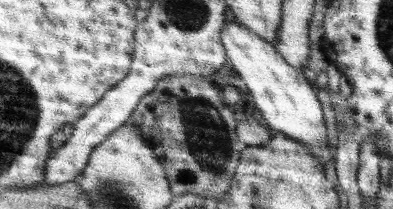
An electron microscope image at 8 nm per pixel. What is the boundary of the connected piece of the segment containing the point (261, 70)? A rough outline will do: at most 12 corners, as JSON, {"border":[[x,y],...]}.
{"border":[[239,21],[220,36],[269,130],[331,160],[315,87]]}

